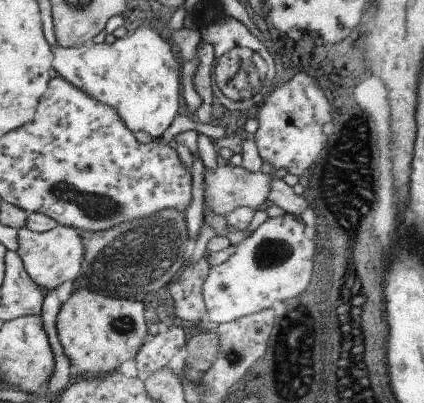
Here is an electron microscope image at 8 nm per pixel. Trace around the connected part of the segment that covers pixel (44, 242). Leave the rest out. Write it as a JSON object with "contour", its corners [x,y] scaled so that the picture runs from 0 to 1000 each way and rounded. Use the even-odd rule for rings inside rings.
{"contour":[[[142,558],[108,576],[80,576],[61,563],[40,571],[38,630],[68,695],[75,695],[101,725],[137,715],[156,695],[170,700],[186,685],[198,630],[198,605],[193,605],[186,578],[182,568]]]}

